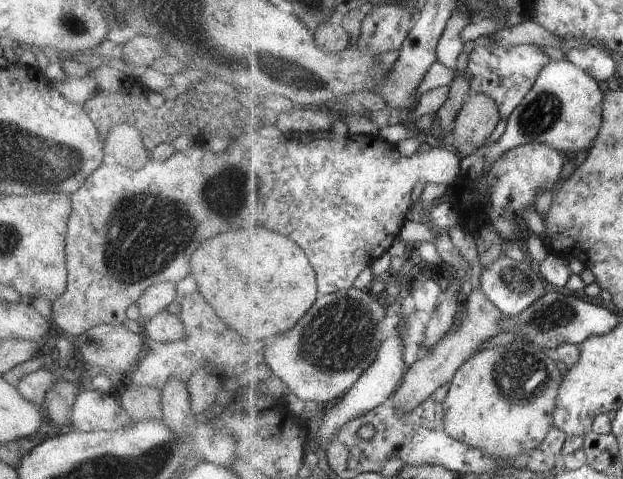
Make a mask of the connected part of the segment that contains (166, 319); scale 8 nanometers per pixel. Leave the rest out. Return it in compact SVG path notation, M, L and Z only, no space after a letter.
M163 310L146 320L144 325L146 340L153 340L159 343L169 343L181 341L187 337L183 323L179 321L179 316L169 314Z

